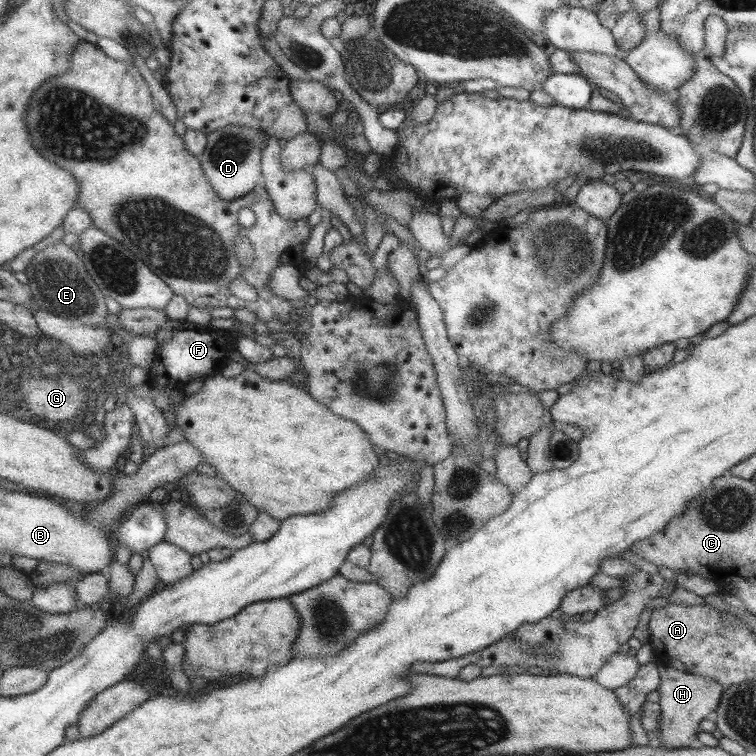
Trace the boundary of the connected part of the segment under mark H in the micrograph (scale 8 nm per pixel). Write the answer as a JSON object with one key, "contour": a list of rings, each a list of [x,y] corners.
{"contour":[[[659,666],[661,684],[656,689],[659,693],[659,719],[654,733],[657,740],[653,743],[663,749],[672,749],[688,746],[692,738],[696,736],[699,722],[716,710],[722,696],[722,688],[719,683],[701,675],[691,674],[687,671],[679,671],[671,666]]]}

